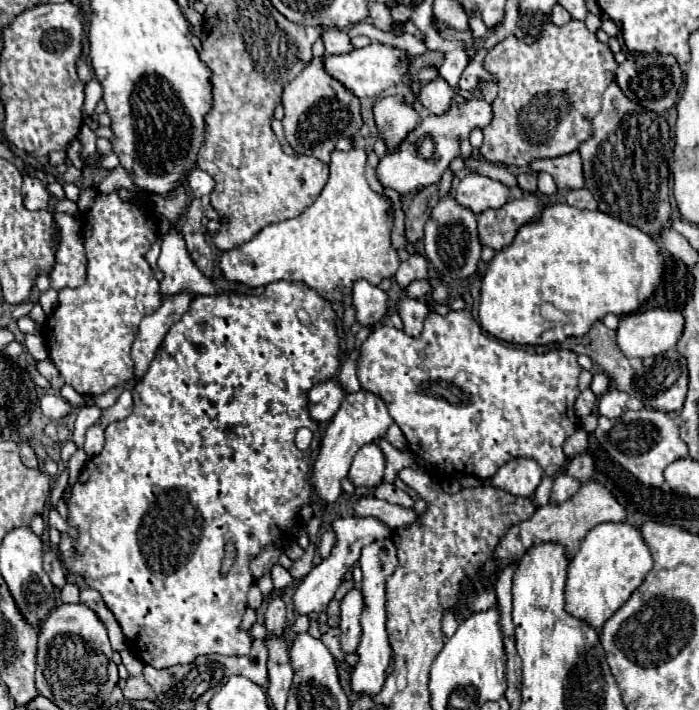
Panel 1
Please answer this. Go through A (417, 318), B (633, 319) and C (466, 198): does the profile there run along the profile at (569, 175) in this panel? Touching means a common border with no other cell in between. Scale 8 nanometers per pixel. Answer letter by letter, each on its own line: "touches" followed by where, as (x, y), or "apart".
A: apart
B: apart
C: apart

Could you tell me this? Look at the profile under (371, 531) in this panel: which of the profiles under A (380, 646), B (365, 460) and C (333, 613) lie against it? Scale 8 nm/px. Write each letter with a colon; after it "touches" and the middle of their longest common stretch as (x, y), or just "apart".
A: touches (367, 545)
B: apart
C: touches (327, 605)

